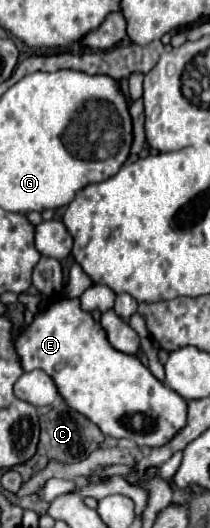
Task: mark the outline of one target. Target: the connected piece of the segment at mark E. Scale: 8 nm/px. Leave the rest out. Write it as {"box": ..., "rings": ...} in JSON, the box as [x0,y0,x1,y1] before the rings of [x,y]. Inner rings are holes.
{"box":[16,298,188,448],"rings":[[[76,298],[56,300],[48,304],[40,314],[36,314],[28,330],[16,336],[16,350],[22,358],[24,370],[40,368],[48,372],[68,406],[98,424],[106,436],[130,438],[138,446],[156,448],[164,446],[164,442],[170,442],[184,428],[184,422],[188,418],[188,402],[180,394],[164,386],[164,382],[154,378],[152,372],[136,356],[114,350],[106,340],[104,328],[80,308],[80,302]]]}

